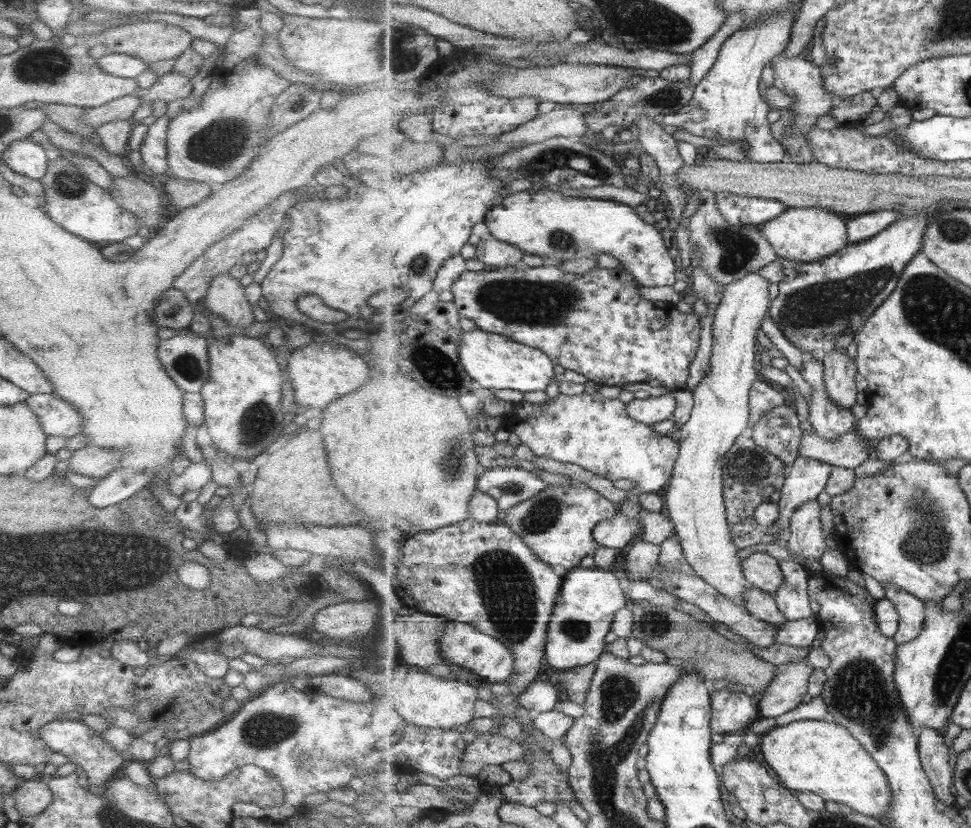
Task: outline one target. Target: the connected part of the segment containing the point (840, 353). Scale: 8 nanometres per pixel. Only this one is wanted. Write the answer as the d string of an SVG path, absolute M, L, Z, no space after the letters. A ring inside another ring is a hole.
M828 348L821 354L821 359L824 361L824 379L830 399L841 408L855 406L859 394L855 358L849 358L845 349Z

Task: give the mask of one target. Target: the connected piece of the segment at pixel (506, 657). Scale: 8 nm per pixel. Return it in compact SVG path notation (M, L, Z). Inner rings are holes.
M447 621L444 635L440 638L443 656L452 664L462 666L478 674L485 684L507 683L516 670L516 654L497 637L489 636L475 625L461 621Z

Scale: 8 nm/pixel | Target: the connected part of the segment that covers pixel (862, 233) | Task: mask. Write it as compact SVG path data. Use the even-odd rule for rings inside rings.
M893 209L858 215L847 219L848 235L851 243L860 243L877 236L880 232L893 226L902 215Z

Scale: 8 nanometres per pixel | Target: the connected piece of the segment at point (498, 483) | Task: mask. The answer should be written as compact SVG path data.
M497 466L483 470L477 489L495 498L503 512L537 496L549 486L535 476L535 472L527 472L516 466Z

